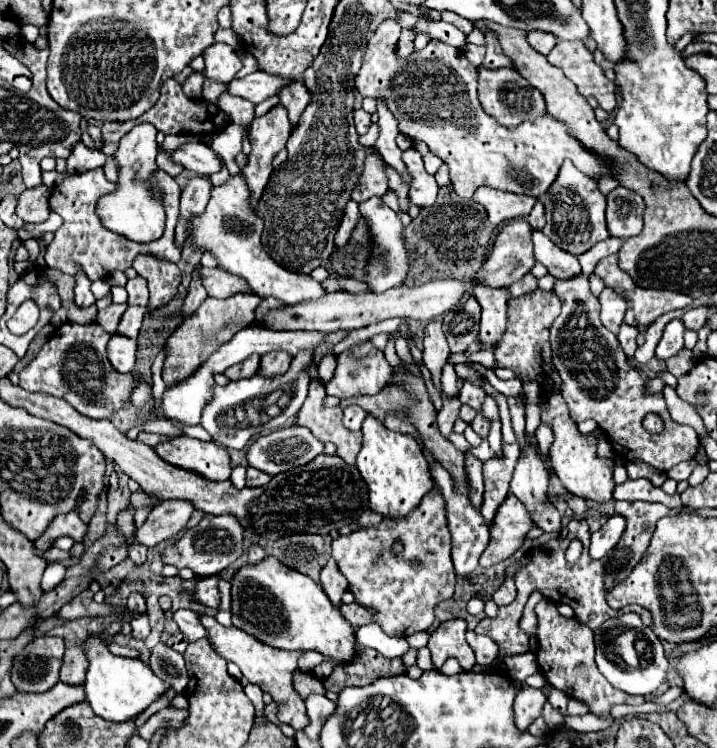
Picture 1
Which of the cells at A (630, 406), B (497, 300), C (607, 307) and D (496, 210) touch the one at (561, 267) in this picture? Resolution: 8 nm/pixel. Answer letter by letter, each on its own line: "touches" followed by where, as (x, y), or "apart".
A: touches (568, 278)
B: apart
C: apart
D: apart

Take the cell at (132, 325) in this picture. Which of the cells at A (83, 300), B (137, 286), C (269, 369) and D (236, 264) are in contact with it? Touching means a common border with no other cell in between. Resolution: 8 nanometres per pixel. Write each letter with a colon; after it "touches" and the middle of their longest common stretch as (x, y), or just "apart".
A: apart
B: touches (137, 305)
C: apart
D: apart

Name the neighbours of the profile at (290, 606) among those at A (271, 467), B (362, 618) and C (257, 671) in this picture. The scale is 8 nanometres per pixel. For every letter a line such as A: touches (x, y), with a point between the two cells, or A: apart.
A: apart
B: touches (346, 618)
C: touches (263, 641)

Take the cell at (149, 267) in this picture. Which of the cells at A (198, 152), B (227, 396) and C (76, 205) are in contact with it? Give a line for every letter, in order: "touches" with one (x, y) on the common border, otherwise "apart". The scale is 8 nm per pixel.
A: apart
B: apart
C: touches (153, 257)

